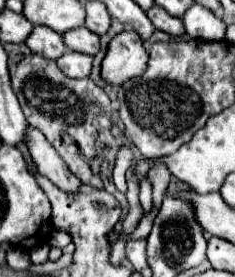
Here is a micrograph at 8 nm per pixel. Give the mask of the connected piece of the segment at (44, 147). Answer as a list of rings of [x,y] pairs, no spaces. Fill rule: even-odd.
[[[29,127],[27,147],[29,147],[31,157],[37,163],[37,169],[43,177],[51,179],[65,193],[75,193],[75,189],[79,189],[81,181],[69,173],[69,169],[63,163],[63,159],[59,157],[59,153],[51,147],[51,143],[45,139],[45,135],[39,129]]]

